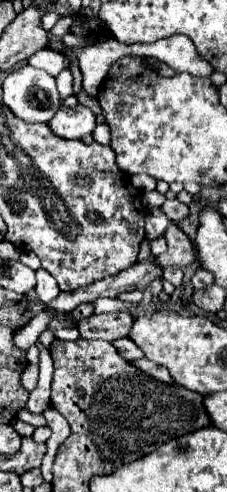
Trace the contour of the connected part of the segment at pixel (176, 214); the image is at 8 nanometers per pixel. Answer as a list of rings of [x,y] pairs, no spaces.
[[[165,200],[161,210],[167,214],[167,218],[171,222],[181,222],[189,214],[189,208],[185,204],[181,204],[179,200]]]

